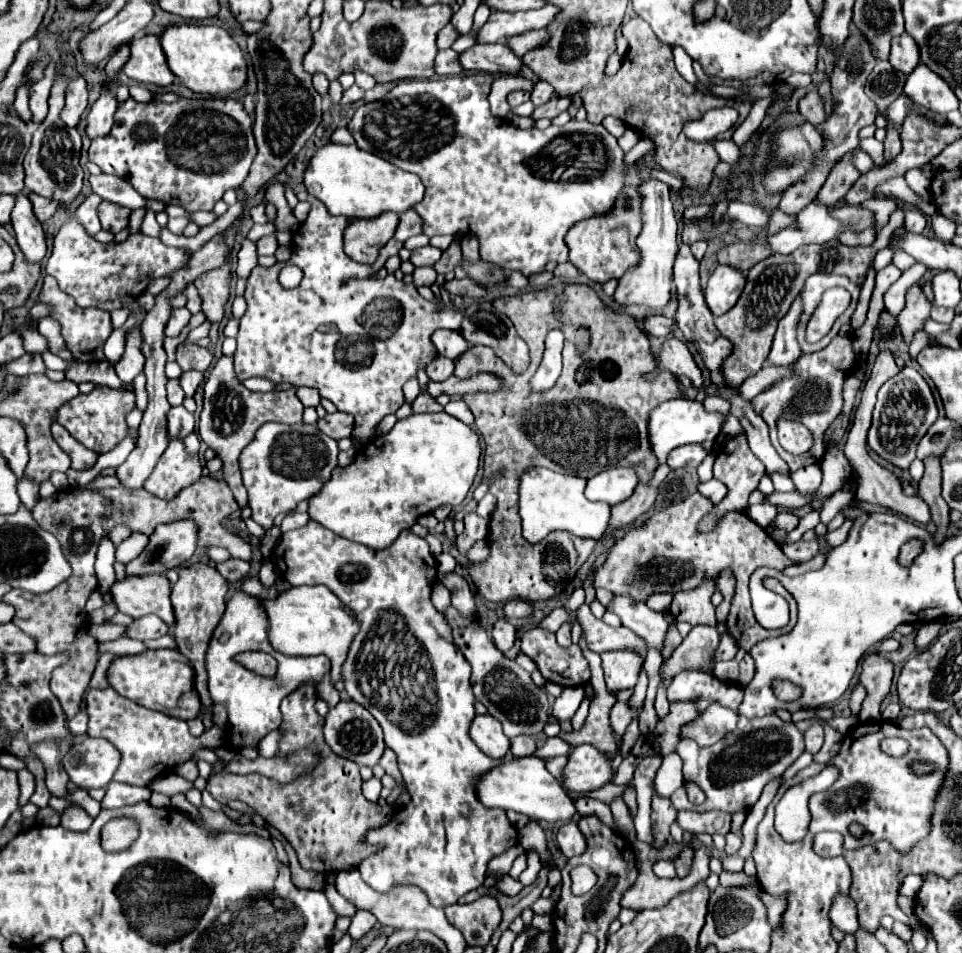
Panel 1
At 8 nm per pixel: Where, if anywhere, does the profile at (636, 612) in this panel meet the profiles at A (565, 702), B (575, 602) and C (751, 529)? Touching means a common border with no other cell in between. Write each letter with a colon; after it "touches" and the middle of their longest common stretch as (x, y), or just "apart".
A: apart
B: apart
C: touches (629, 597)

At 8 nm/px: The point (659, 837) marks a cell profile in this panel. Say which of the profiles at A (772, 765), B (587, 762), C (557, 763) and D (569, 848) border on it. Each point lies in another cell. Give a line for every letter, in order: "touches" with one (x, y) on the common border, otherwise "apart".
A: touches (673, 804)
B: apart
C: apart
D: apart

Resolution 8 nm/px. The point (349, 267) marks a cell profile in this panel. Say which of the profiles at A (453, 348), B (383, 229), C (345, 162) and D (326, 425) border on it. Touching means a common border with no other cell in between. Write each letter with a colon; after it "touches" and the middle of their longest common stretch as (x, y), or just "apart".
A: touches (438, 329)
B: touches (347, 254)
C: touches (327, 208)
D: touches (353, 419)

